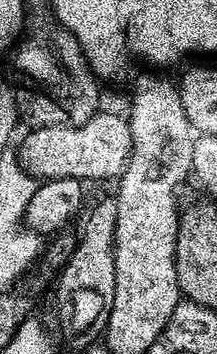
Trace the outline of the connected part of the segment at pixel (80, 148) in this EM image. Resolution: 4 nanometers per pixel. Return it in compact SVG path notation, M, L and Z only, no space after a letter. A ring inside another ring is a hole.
M128 122L125 125L110 125L110 149L102 149L102 165L98 165L98 161L94 161L94 165L86 165L86 157L90 157L86 149L90 149L94 141L102 141L102 145L106 145L106 125L94 125L94 129L89 129L87 125L75 127L67 123L57 129L35 129L27 134L22 146L16 149L18 162L31 177L43 182L68 179L66 173L78 173L75 179L81 182L85 182L82 173L94 173L94 183L102 183L109 177L118 179L125 172L133 150L132 131ZM74 161L78 161L78 165L74 165Z

